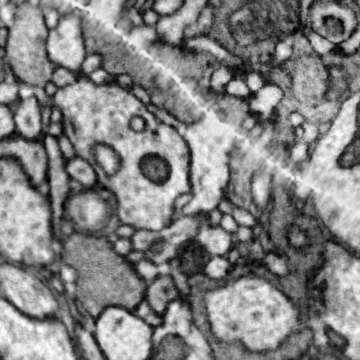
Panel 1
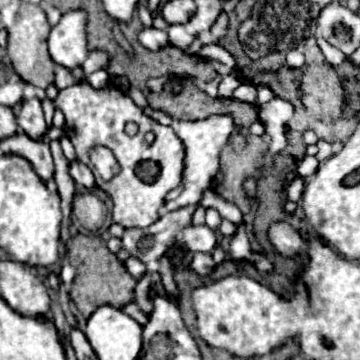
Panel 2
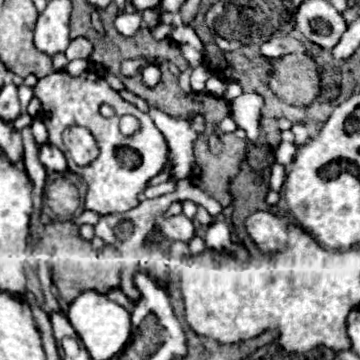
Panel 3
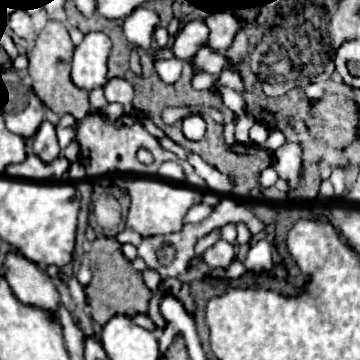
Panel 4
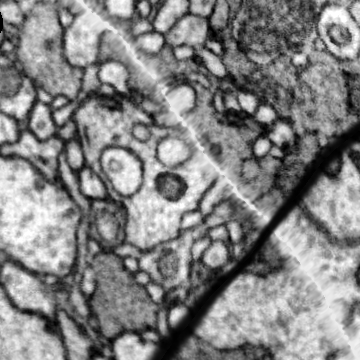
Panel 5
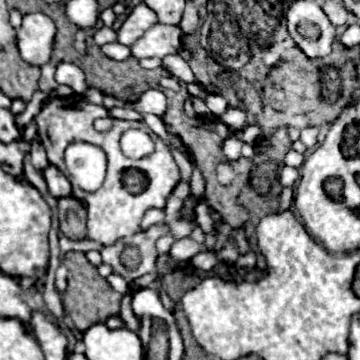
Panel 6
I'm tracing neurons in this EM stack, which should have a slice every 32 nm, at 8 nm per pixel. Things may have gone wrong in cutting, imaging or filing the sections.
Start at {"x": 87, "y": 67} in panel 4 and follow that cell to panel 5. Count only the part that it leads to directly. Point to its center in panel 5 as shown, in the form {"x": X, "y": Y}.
{"x": 82, "y": 40}

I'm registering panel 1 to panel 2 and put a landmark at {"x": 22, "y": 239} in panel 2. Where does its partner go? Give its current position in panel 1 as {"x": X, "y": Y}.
{"x": 13, "y": 239}

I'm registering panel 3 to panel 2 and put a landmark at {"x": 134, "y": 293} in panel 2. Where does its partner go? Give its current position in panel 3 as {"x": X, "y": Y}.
{"x": 122, "y": 278}

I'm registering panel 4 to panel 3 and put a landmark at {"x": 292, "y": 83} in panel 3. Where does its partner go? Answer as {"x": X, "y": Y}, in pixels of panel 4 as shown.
{"x": 333, "y": 125}

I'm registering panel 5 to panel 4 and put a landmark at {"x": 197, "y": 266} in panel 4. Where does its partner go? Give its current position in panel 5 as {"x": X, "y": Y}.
{"x": 197, "y": 270}

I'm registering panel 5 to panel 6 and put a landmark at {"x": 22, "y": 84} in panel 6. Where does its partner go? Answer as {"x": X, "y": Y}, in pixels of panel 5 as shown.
{"x": 66, "y": 81}

